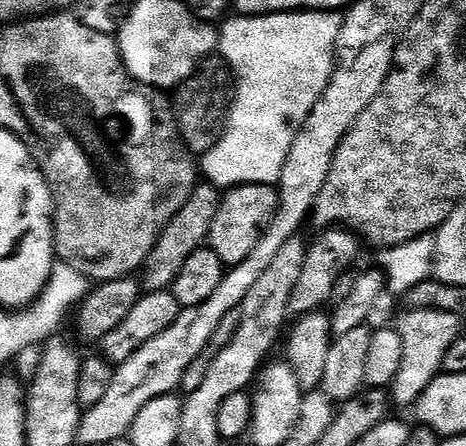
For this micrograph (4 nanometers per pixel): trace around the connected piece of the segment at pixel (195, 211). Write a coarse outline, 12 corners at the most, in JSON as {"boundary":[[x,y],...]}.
{"boundary":[[198,183],[142,266],[163,291],[207,241],[221,194]]}

